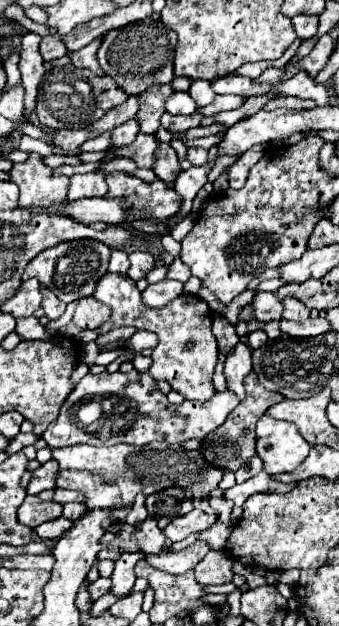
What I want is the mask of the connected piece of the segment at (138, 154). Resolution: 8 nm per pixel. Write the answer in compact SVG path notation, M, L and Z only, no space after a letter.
M139 133L131 145L111 147L107 151L107 155L103 157L103 161L111 161L111 159L117 159L117 157L127 157L127 159L133 159L137 163L137 167L153 169L157 147L159 147L159 141L155 139L155 135Z

